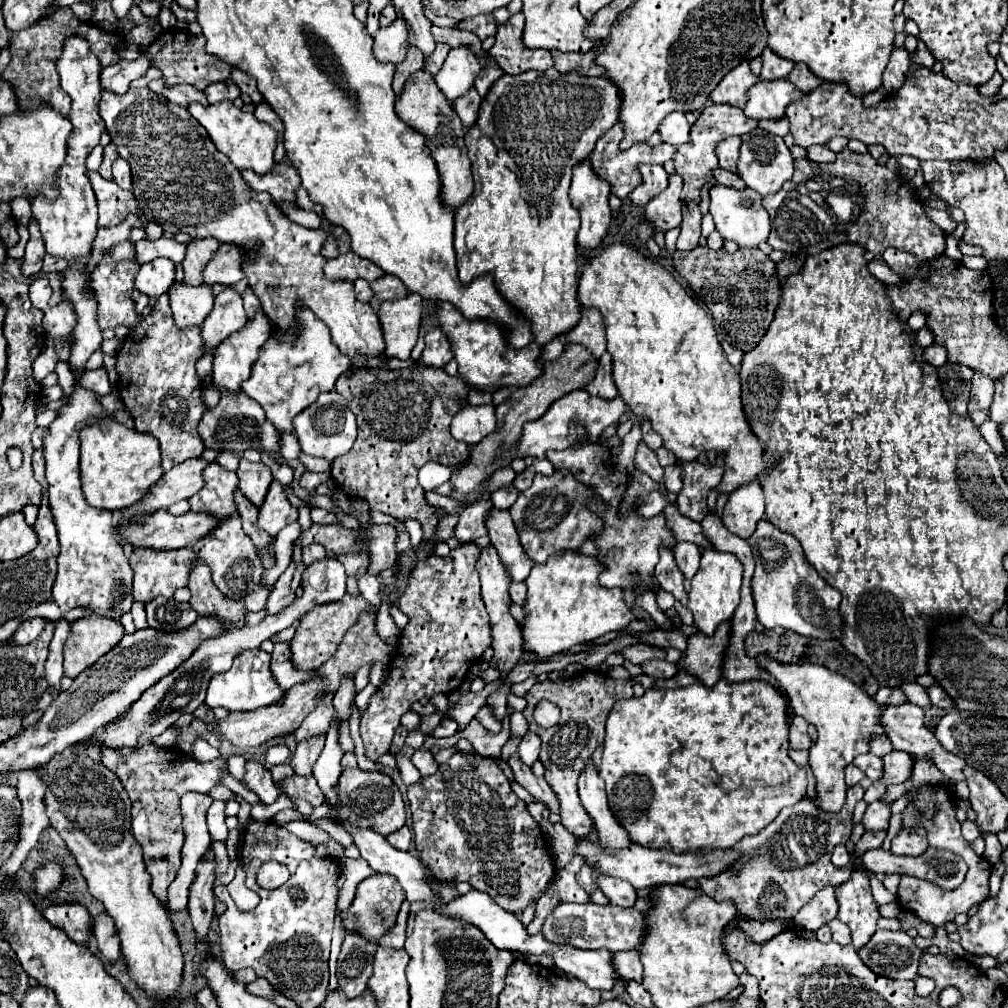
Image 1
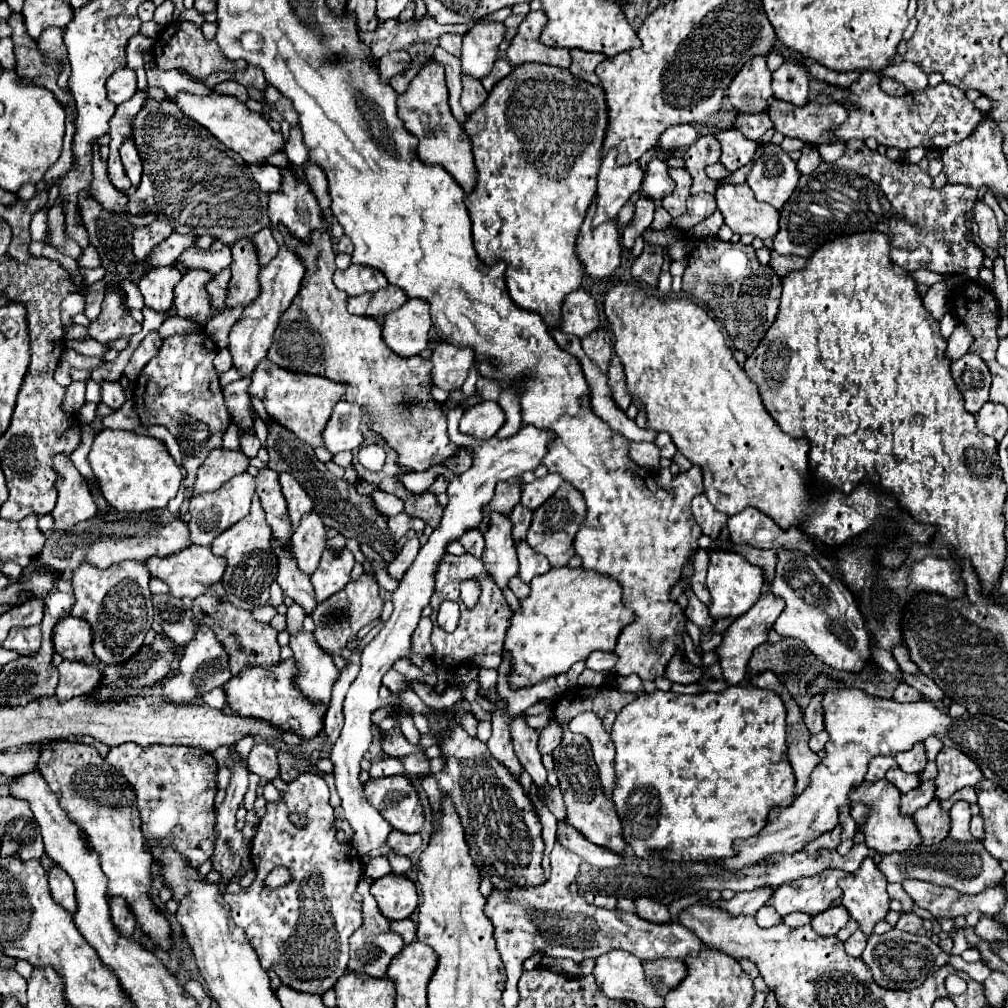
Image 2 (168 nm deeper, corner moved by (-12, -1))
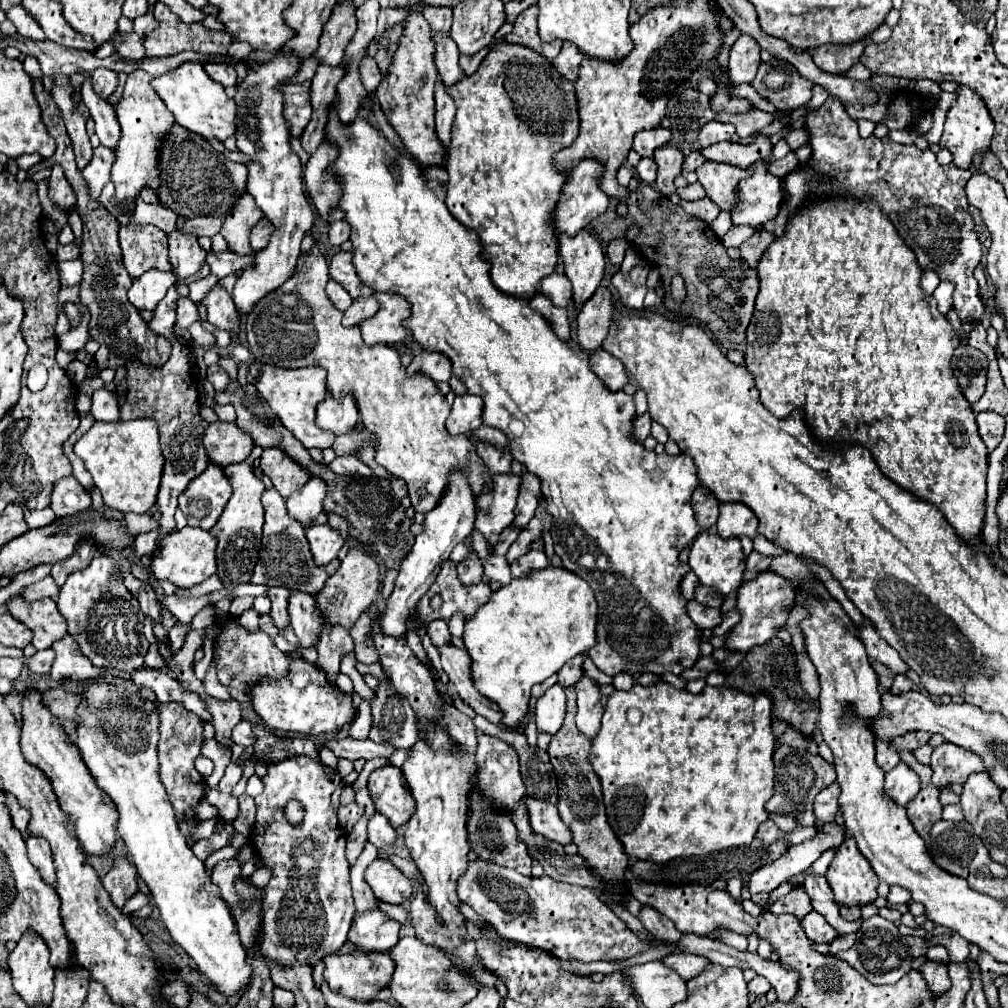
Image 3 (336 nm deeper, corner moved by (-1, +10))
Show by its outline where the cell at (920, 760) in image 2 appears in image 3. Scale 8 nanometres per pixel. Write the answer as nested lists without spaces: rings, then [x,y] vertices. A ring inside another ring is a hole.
[[[909,732],[909,734],[905,734],[905,736],[895,738],[895,740],[891,742],[891,746],[893,746],[897,752],[901,752],[901,750],[911,750],[911,752],[913,752],[915,748],[927,744],[929,738],[931,738],[929,732]]]

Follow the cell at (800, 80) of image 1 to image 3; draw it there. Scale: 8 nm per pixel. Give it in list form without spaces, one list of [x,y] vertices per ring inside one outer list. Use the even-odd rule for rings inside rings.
[[[855,42],[849,46],[819,46],[811,52],[813,62],[829,74],[845,74],[853,64],[859,62],[865,42]]]

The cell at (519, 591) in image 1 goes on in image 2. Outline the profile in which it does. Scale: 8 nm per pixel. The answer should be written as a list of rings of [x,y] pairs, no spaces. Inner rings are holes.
[[[518,575],[508,581],[508,587],[514,591],[514,595],[516,595],[518,599],[524,599],[524,597],[530,593],[530,587],[528,587],[524,581],[520,581]]]

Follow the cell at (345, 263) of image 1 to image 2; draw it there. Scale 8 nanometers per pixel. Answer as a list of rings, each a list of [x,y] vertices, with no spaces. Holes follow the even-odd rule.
[[[350,265],[346,271],[334,273],[334,285],[348,293],[348,297],[356,297],[362,293],[374,293],[378,289],[384,289],[388,281],[384,281],[384,275],[376,269],[368,269],[364,265]]]

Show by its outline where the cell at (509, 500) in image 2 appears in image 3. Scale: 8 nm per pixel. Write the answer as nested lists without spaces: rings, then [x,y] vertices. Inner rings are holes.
[[[477,444],[477,454],[481,456],[483,464],[489,468],[489,474],[513,474],[511,472],[511,454],[507,450],[489,446],[489,444]]]

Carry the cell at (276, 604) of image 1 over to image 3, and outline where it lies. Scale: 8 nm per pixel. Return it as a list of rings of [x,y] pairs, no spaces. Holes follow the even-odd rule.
[[[313,476],[301,490],[295,490],[287,498],[287,512],[291,518],[301,522],[303,528],[309,528],[315,524],[315,518],[323,510],[323,498],[325,498],[325,482]]]

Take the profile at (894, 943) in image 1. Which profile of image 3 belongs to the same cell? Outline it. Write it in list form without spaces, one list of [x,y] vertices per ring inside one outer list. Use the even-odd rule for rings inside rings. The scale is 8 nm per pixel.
[[[873,916],[865,920],[859,932],[861,932],[861,938],[857,938],[857,942],[847,952],[841,952],[839,958],[845,958],[855,970],[859,970],[869,982],[877,986],[895,984],[899,978],[909,974],[913,958],[925,956],[927,948],[931,946],[931,942],[925,938],[915,938],[915,936],[895,938],[895,924],[881,916]]]

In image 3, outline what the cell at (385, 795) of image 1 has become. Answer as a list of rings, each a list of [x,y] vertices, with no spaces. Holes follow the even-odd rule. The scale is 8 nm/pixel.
[[[385,766],[371,772],[369,792],[377,812],[387,816],[393,828],[403,826],[413,816],[415,800],[405,784],[401,768]]]

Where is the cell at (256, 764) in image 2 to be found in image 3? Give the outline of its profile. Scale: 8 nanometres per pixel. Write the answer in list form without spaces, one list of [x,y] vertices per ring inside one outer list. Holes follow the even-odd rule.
[[[241,720],[237,728],[233,728],[233,742],[235,744],[241,744],[241,746],[251,746],[255,744],[255,734],[253,734],[253,728],[247,720]]]

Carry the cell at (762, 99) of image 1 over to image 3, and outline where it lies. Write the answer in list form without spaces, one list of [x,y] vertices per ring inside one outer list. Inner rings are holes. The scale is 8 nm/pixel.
[[[831,96],[821,108],[805,116],[803,130],[809,130],[813,154],[801,170],[785,176],[787,198],[783,200],[783,208],[789,210],[789,216],[797,214],[807,202],[817,200],[853,198],[859,202],[877,202],[905,244],[915,252],[919,266],[923,270],[933,270],[941,280],[955,284],[953,308],[959,318],[963,322],[979,322],[985,314],[985,306],[979,300],[973,270],[981,260],[981,242],[965,198],[965,184],[971,178],[971,172],[953,164],[939,166],[931,150],[903,146],[889,138],[861,138],[857,122],[853,122],[841,102]],[[927,208],[933,208],[943,220],[939,220],[939,234],[935,234],[935,240],[931,244],[921,244],[917,240],[919,234],[915,232],[915,222],[927,216]]]

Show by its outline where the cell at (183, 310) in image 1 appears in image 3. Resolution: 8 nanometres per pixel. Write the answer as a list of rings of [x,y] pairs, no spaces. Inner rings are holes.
[[[179,230],[169,234],[169,262],[177,280],[195,276],[205,262],[205,254],[207,252],[197,244],[197,236],[181,234]]]

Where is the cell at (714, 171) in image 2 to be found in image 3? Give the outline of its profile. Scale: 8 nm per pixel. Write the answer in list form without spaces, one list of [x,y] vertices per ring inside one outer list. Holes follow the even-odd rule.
[[[693,150],[693,152],[687,154],[687,158],[685,158],[685,162],[683,162],[683,168],[685,168],[687,172],[693,172],[693,170],[697,170],[705,160],[707,160],[707,158],[705,158],[699,150]]]

